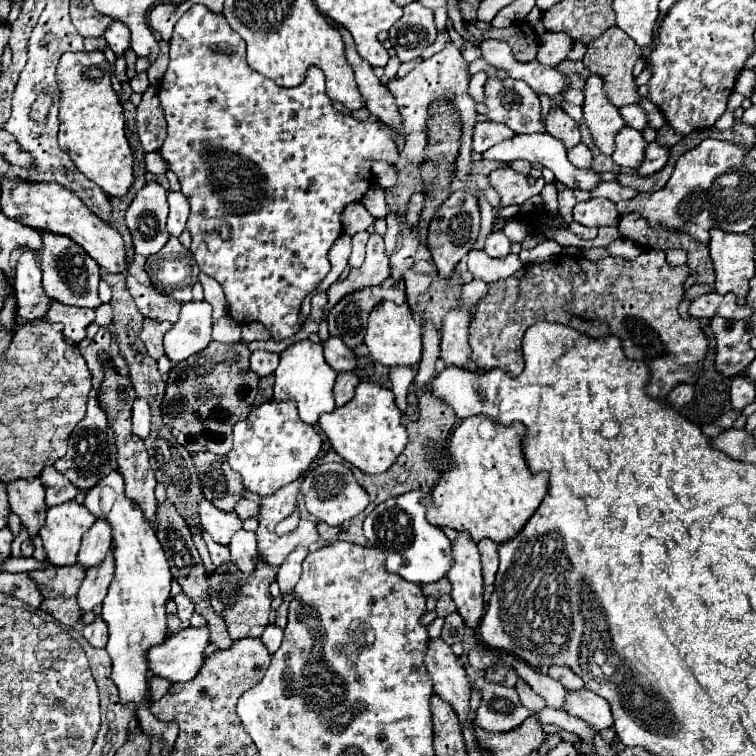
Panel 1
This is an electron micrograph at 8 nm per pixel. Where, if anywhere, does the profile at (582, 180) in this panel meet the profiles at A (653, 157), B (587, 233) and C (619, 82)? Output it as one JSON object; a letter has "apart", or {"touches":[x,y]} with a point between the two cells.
{"A":"apart","B":"apart","C":"apart"}

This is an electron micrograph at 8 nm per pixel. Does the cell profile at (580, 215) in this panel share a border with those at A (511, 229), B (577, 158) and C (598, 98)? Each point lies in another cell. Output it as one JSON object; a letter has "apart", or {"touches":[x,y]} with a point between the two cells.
{"A":"apart","B":"apart","C":"apart"}

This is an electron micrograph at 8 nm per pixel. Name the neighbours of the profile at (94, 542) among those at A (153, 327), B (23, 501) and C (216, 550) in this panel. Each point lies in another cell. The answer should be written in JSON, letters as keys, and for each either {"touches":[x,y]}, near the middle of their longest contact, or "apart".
{"A":"apart","B":"apart","C":"apart"}

